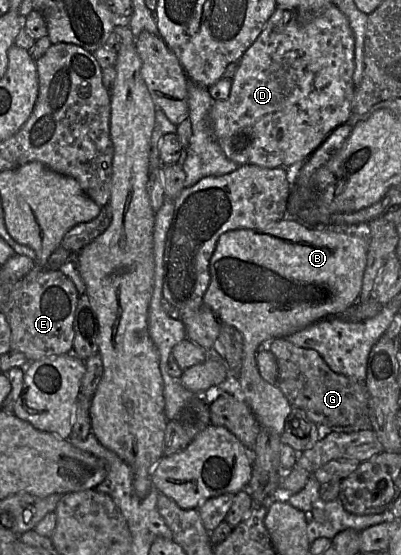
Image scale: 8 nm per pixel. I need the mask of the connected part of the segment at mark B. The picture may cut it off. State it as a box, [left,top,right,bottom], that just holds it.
[202,216,368,436]

